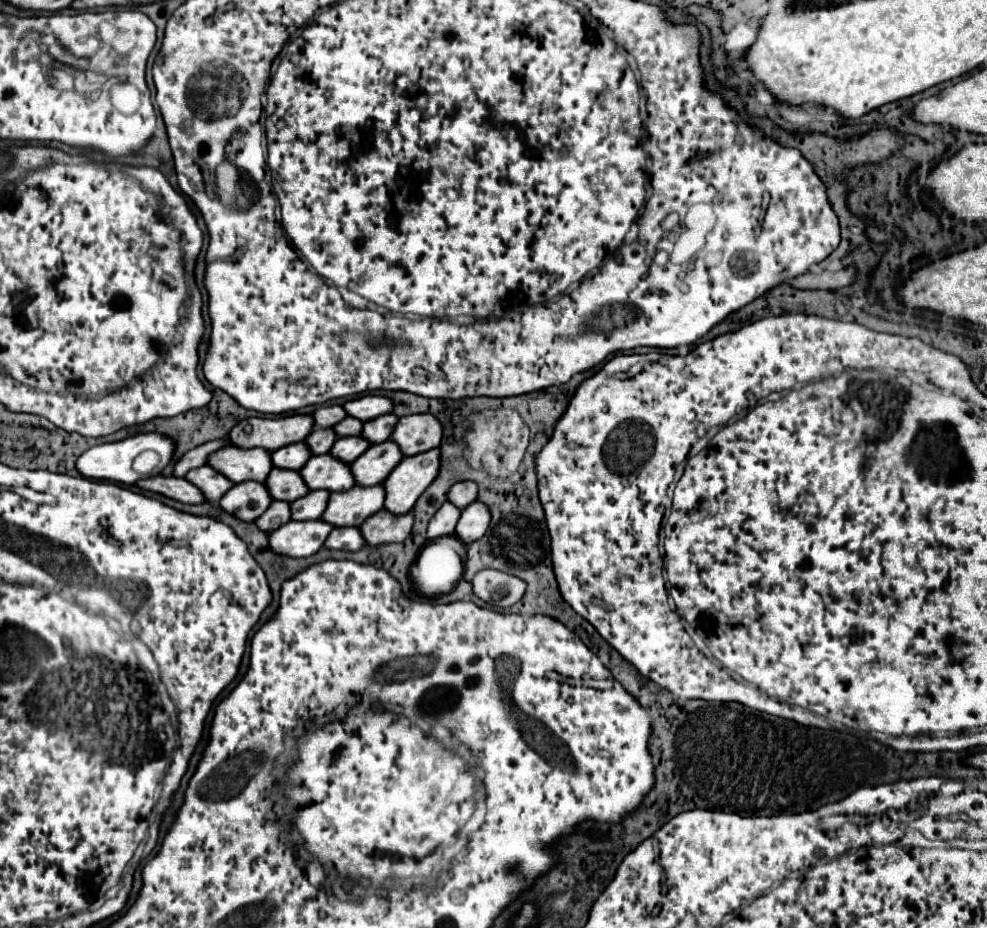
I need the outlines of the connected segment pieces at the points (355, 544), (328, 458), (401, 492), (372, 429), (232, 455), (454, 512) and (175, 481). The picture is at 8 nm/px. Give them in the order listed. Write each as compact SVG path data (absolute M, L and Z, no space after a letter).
M334 527L324 545L330 547L330 549L358 551L364 543L366 543L366 541L364 541L364 537L362 537L360 527Z
M314 455L302 469L308 489L328 489L328 491L346 491L356 485L352 469L348 463L336 459L334 455Z
M430 449L412 457L404 457L400 465L384 481L384 507L394 515L408 513L418 497L440 473L440 449Z
M386 413L386 415L380 415L368 423L364 423L364 429L362 429L362 435L370 441L370 443L382 443L386 441L394 427L398 423L398 417L394 413Z
M226 447L208 457L208 465L224 473L234 483L242 481L266 481L272 469L272 453L268 449L240 449Z
M446 501L436 515L432 517L432 523L428 525L428 539L436 539L436 537L444 537L444 535L452 535L456 529L456 523L460 519L462 509L458 509L454 503Z
M156 475L156 477L148 477L144 481L138 481L136 485L142 487L142 489L148 489L148 491L172 497L180 503L206 503L208 501L196 485L192 485L190 481L180 479L180 477Z

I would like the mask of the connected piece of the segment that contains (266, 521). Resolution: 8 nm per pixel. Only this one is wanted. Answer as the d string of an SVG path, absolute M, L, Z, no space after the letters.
M274 501L270 505L270 509L266 509L266 513L262 513L256 519L256 525L260 525L260 529L270 533L288 521L290 521L290 503L288 501Z

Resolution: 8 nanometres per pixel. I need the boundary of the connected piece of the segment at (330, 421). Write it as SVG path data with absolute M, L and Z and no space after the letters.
M322 405L314 411L314 423L316 427L334 427L346 415L346 409L340 405Z

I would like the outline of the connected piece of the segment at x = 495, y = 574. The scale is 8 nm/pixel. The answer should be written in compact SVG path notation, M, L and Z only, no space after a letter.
M484 569L476 573L472 585L474 593L490 607L510 607L526 593L526 581L496 569Z

